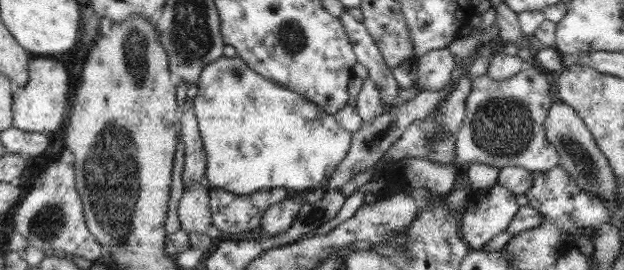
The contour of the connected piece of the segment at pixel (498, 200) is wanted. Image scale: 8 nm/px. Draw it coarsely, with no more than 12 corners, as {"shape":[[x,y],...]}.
{"shape":[[503,186],[472,194],[462,238],[481,250],[505,231],[520,205]]}

